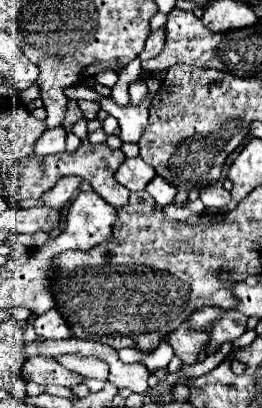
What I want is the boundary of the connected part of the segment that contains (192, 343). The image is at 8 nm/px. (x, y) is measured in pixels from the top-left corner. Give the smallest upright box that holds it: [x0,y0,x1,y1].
[165,321,211,365]

